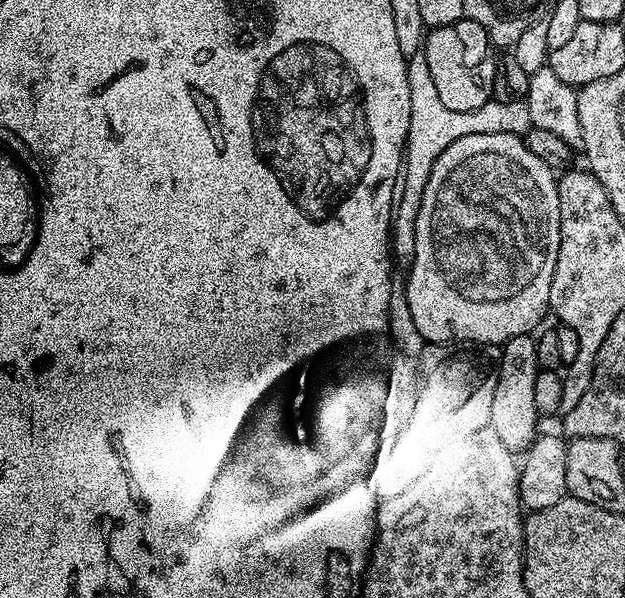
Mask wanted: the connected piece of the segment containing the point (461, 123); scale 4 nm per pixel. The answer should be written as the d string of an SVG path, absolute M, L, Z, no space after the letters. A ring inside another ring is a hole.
M424 55L407 57L407 62L410 126L402 161L402 183L398 188L398 198L404 201L404 220L415 224L416 215L422 206L422 194L426 194L426 182L430 182L430 170L434 170L434 162L438 162L446 146L454 146L458 138L466 138L470 134L494 134L495 132L524 134L532 128L532 115L524 100L502 102L495 98L488 100L473 112L450 110L442 106L442 98L438 98L438 90L434 90L434 78L430 78L430 66L426 66Z

